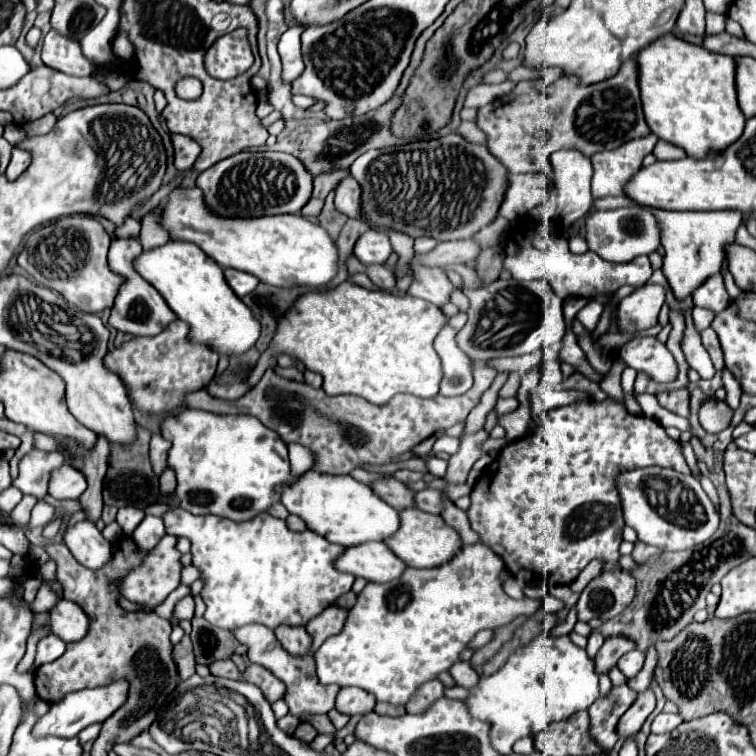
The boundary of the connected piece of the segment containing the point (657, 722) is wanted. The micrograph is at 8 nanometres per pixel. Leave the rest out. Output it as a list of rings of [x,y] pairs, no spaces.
[[[659,713],[655,719],[653,719],[653,725],[651,725],[651,733],[669,733],[673,731],[679,723],[681,723],[681,715],[677,713]]]

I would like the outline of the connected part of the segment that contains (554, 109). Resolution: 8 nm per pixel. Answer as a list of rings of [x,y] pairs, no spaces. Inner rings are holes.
[[[635,55],[623,63],[619,73],[611,79],[593,85],[579,85],[577,77],[561,77],[545,91],[537,91],[537,83],[529,85],[533,93],[521,97],[521,83],[515,89],[479,109],[475,125],[487,135],[487,149],[495,155],[511,175],[543,173],[551,177],[551,153],[559,149],[577,149],[591,157],[605,149],[615,149],[621,143],[649,133],[641,111],[637,63]]]

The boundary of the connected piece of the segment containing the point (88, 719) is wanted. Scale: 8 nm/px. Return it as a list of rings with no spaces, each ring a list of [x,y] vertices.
[[[119,679],[113,685],[69,693],[63,701],[51,705],[49,713],[43,715],[35,723],[35,737],[47,737],[47,735],[53,735],[53,737],[75,737],[87,725],[97,723],[97,721],[101,721],[101,723],[107,721],[127,701],[127,691],[129,691],[127,679]]]

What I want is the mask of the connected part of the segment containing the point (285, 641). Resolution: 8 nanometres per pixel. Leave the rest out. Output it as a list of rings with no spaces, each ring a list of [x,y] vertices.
[[[277,627],[275,635],[279,643],[293,655],[307,655],[311,647],[311,637],[305,627]]]

